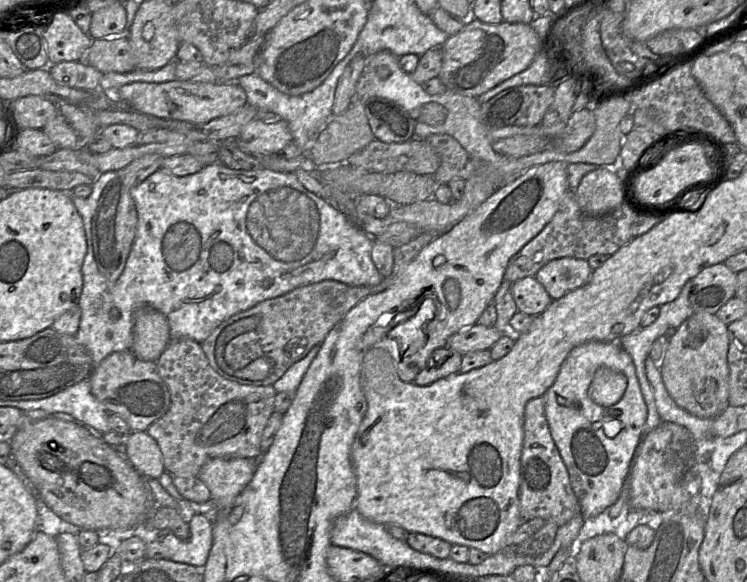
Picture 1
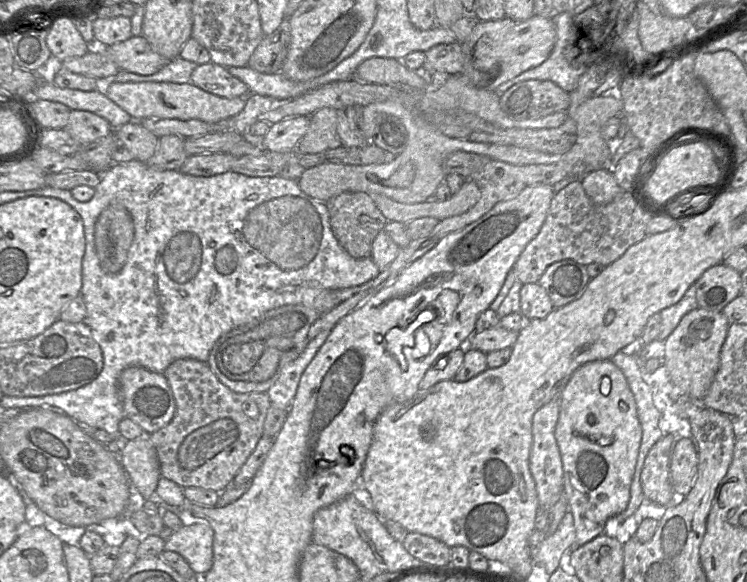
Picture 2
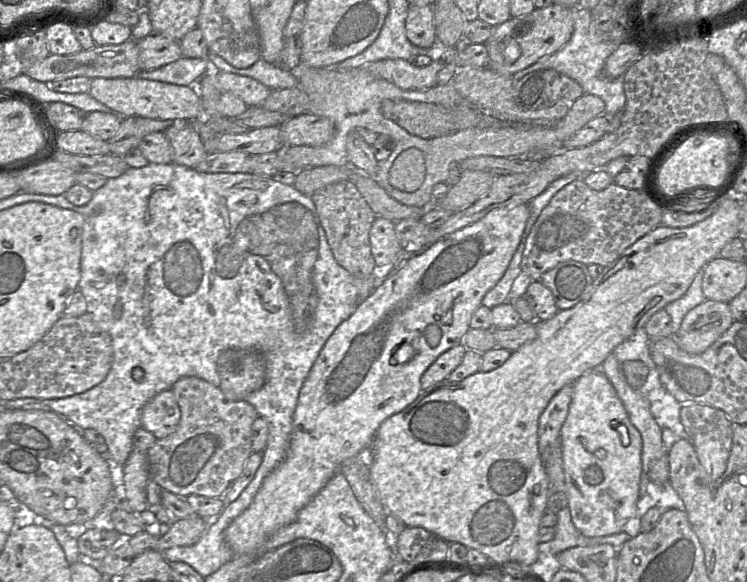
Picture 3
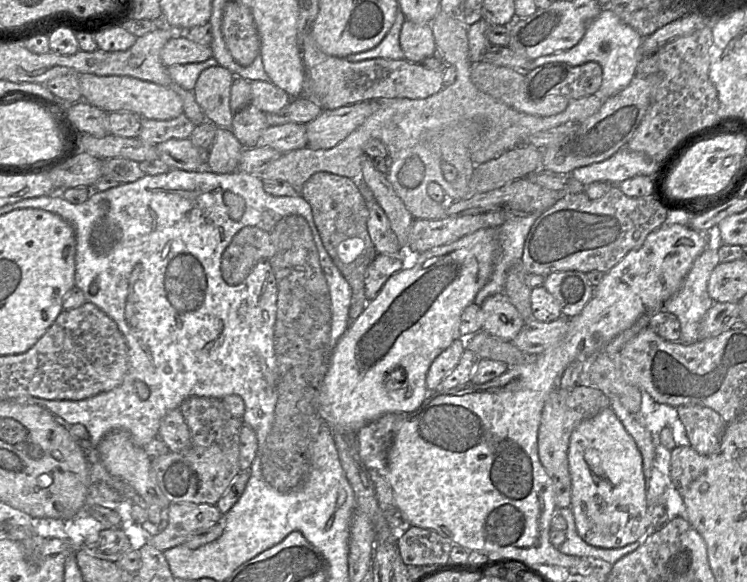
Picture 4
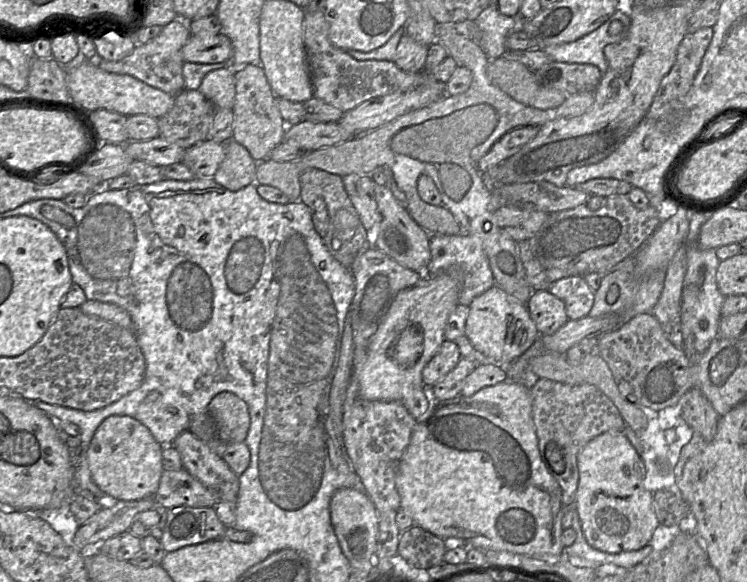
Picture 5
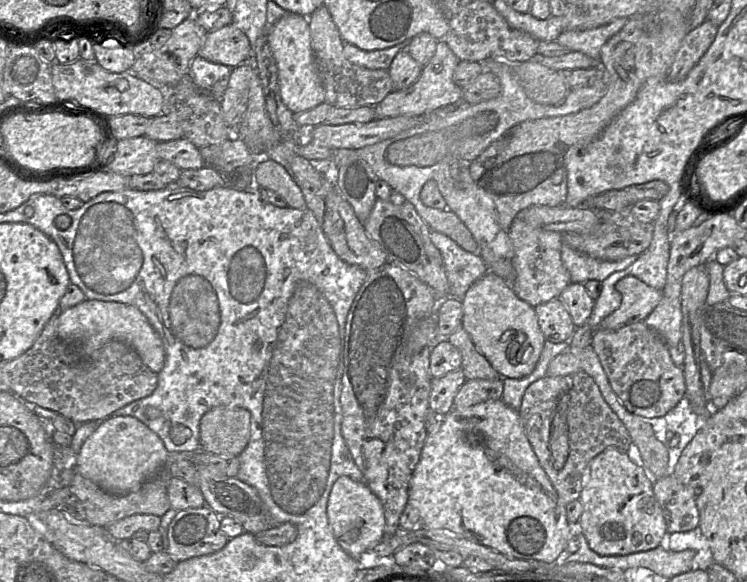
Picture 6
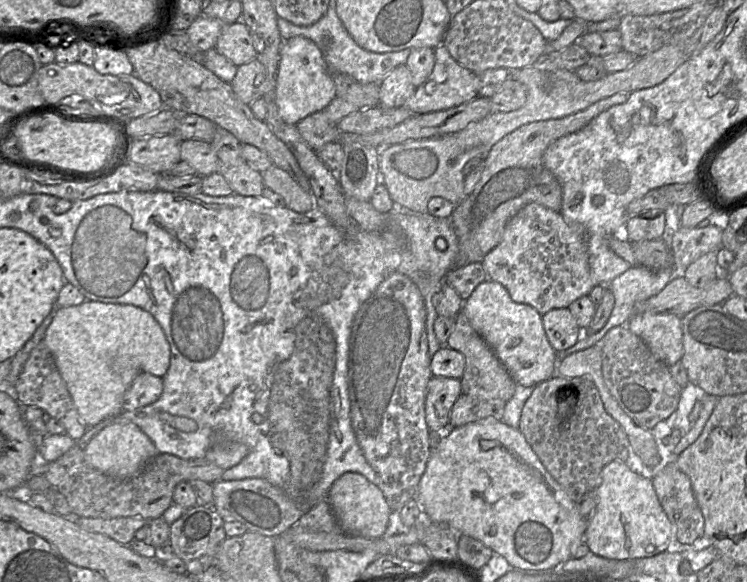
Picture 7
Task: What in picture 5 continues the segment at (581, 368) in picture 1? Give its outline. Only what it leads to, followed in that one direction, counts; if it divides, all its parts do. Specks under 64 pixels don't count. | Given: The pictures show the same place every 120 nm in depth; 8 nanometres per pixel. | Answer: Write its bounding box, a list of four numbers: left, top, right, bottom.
[575,432,659,554]

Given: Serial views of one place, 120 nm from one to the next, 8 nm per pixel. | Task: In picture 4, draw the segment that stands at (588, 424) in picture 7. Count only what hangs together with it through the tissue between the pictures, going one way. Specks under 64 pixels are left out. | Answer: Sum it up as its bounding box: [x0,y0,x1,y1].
[538,385,610,509]

